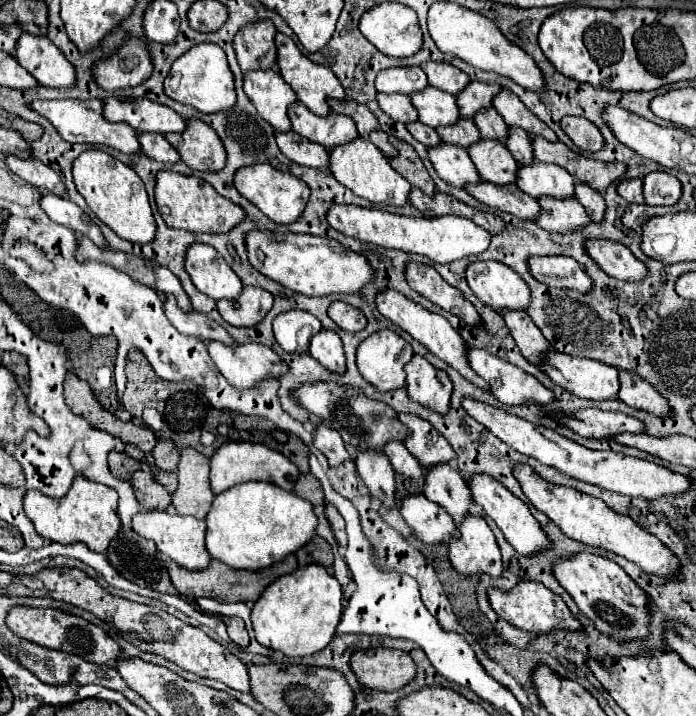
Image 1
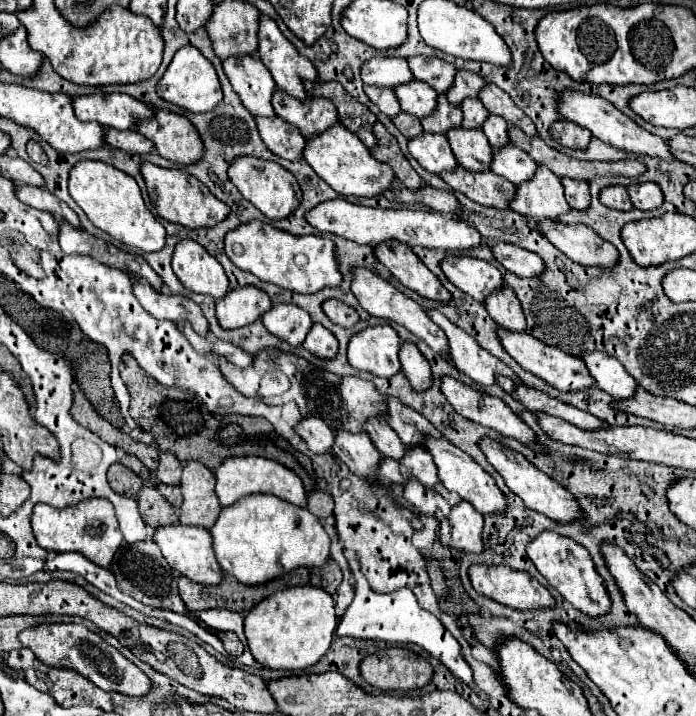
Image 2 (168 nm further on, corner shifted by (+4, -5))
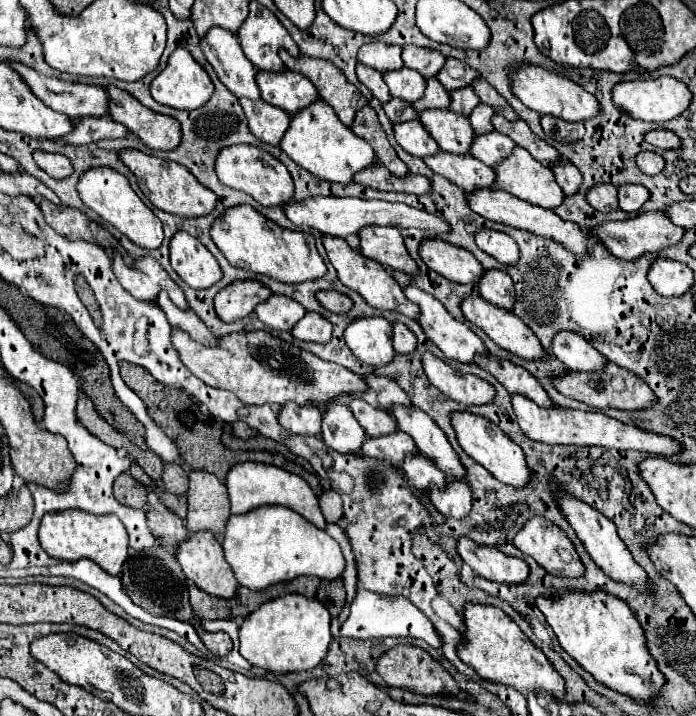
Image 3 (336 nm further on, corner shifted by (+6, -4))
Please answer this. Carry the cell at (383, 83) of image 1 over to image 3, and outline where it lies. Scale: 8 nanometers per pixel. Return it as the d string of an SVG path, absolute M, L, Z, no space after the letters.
M374 41L374 43L366 43L360 47L358 61L384 73L390 69L394 71L394 69L404 67L400 53L402 53L402 47L398 47L398 45L384 45L380 41Z

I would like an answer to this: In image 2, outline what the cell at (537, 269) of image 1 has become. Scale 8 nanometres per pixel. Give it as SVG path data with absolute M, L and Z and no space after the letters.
M488 240L488 246L492 248L496 260L510 272L514 272L516 276L522 278L534 278L544 274L546 266L542 262L542 258L538 258L538 254L532 254L524 248L506 244L506 242L498 242L498 240Z

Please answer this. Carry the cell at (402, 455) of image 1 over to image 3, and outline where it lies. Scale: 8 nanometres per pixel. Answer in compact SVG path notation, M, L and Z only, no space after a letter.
M352 399L350 409L358 419L358 423L362 425L362 429L366 431L366 435L370 437L382 437L398 431L396 421L392 419L390 413L384 413L384 409L376 409L368 405L364 399Z

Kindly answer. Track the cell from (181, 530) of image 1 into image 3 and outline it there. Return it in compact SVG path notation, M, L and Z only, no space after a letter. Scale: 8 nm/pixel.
M200 531L200 533L192 533L188 537L188 541L184 541L180 545L180 549L176 551L176 559L182 567L182 571L186 573L186 577L202 591L206 591L208 595L216 595L220 599L232 599L236 595L238 589L238 581L232 573L232 569L226 565L224 561L224 549L220 545L220 541L208 533L208 531Z

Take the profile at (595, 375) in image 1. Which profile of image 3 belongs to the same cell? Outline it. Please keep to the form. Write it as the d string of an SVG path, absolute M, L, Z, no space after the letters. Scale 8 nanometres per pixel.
M466 295L462 299L462 303L460 303L460 309L462 309L462 313L464 313L464 317L468 321L478 325L502 349L508 349L510 353L514 353L514 355L518 355L522 359L528 359L528 361L546 361L548 359L548 353L542 349L542 345L538 343L536 335L512 311L494 307L492 303L484 301L484 297L480 297L480 295Z

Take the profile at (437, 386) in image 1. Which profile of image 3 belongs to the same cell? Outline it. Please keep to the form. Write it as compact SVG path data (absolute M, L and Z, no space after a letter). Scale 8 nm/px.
M392 323L392 331L394 331L394 349L400 355L408 355L416 349L416 335L404 325L404 323Z

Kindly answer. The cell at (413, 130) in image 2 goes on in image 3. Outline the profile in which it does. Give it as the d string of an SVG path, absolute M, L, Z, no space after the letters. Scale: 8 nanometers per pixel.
M392 97L388 103L384 103L384 111L388 115L388 119L392 123L400 123L400 121L410 121L414 117L418 117L416 109L412 105L408 105L408 101L400 101L396 97Z

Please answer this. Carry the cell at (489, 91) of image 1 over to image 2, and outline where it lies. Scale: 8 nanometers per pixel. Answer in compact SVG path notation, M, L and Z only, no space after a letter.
M458 70L454 86L446 92L446 98L452 106L460 106L466 98L476 98L478 92L486 86L486 82L468 70Z

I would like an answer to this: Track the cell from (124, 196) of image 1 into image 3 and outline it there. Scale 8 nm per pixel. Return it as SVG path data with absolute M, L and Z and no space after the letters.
M90 169L86 171L80 181L78 181L78 191L80 191L80 197L82 201L94 209L104 221L112 223L116 229L120 229L130 241L134 241L136 245L144 247L144 249L156 249L162 245L162 225L160 225L160 219L152 213L152 209L148 209L140 197L132 191L128 179L114 171L114 169Z

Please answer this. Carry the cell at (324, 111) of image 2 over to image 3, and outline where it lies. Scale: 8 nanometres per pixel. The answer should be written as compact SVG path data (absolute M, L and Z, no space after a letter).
M260 69L256 73L256 83L264 101L284 109L290 115L318 99L316 87L306 77L300 77L300 73L292 73L288 69L280 73L268 73Z

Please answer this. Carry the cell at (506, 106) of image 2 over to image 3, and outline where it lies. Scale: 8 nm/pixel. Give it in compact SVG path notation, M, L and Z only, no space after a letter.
M478 77L478 79L472 83L472 87L474 87L476 95L480 97L480 101L486 103L486 105L490 105L496 113L504 115L504 117L510 119L510 121L518 119L518 115L512 111L512 107L504 101L504 97L500 97L500 93L496 93L496 89L492 89L492 85L488 85L488 81L484 81L482 77Z

